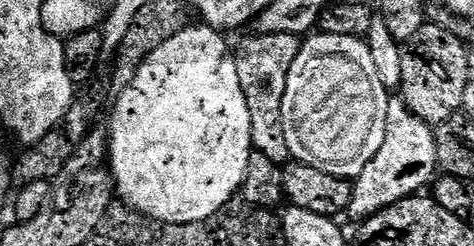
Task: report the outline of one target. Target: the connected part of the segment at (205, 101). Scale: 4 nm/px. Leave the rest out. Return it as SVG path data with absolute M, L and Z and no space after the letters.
M189 26L182 29L174 38L162 42L160 50L152 55L152 59L144 63L138 70L134 82L127 84L119 93L116 105L112 108L112 121L106 124L108 133L108 163L112 170L114 192L129 208L149 216L162 224L189 224L202 222L210 218L210 214L218 214L226 202L230 202L243 189L246 178L246 162L250 162L252 147L252 127L250 126L250 106L246 106L246 94L242 94L242 82L238 82L238 66L233 49L228 49L228 44L223 35L216 29L207 26Z

